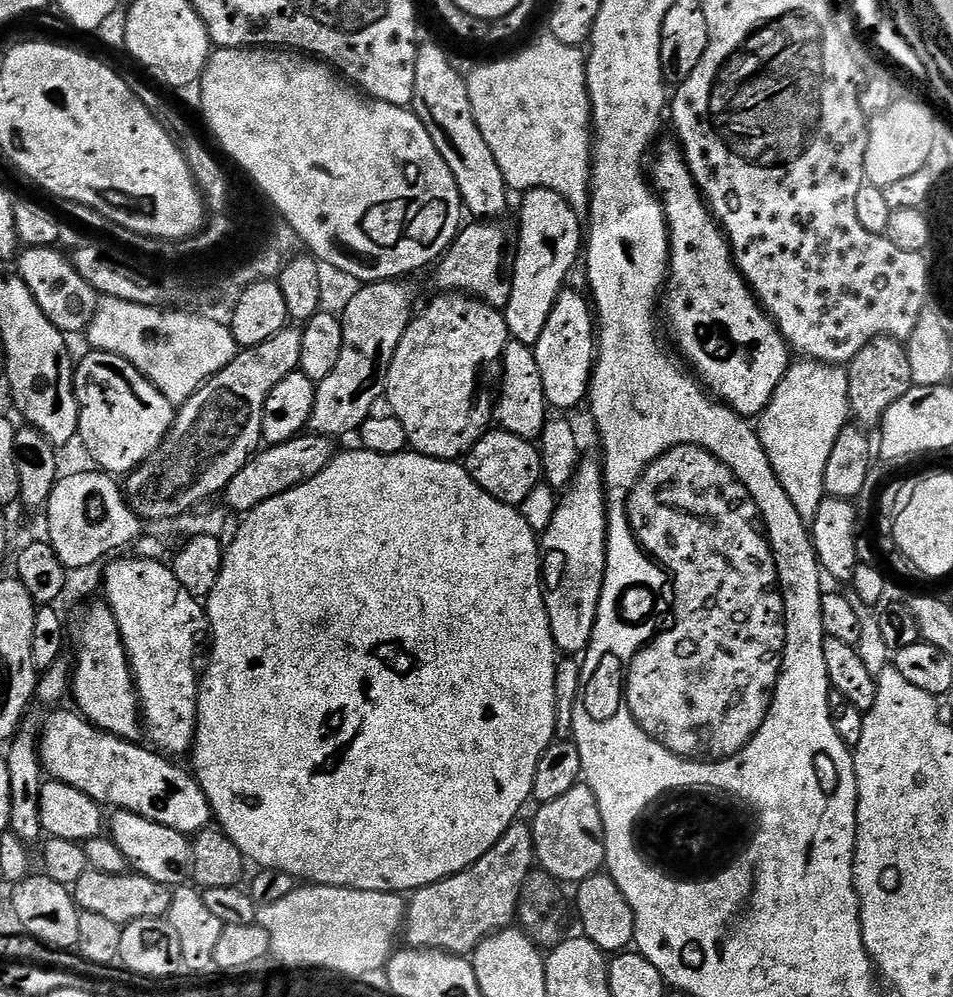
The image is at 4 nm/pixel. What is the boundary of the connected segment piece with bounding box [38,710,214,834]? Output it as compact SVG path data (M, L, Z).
M71 711L54 713L43 721L40 730L40 763L53 781L68 784L101 806L109 804L109 809L133 812L158 822L158 826L185 834L203 832L213 823L208 799L191 771L183 772L178 765L171 764L176 762L167 755L151 747L143 748L143 743L111 736L85 720L79 711Z

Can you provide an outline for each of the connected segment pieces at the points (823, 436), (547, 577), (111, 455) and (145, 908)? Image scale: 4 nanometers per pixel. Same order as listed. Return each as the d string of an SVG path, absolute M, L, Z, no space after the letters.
M807 358L799 362L789 367L778 390L774 390L774 398L770 398L766 410L758 417L758 431L766 458L770 458L770 466L778 482L782 482L782 490L794 502L802 522L811 526L818 506L826 499L824 475L830 450L834 450L838 434L850 423L852 407L848 373L843 367Z
M588 458L581 459L575 478L559 497L554 522L550 522L539 541L544 601L552 637L561 653L583 653L592 640L604 567L608 565L608 506L604 470L597 461L595 464Z
M88 350L74 368L72 386L76 389L78 402L79 443L84 443L88 456L97 469L109 474L127 474L133 472L151 452L156 450L166 434L172 429L172 421L176 418L177 409L146 377L126 358L118 358L118 354Z
M89 870L82 874L82 878L78 878L76 884L71 885L70 891L72 897L76 900L77 908L79 908L81 912L99 914L102 918L106 918L108 921L121 926L129 924L130 922L138 922L142 918L154 918L158 920L167 917L173 894L173 889L169 887L169 885L159 884L131 870L122 873L100 873Z

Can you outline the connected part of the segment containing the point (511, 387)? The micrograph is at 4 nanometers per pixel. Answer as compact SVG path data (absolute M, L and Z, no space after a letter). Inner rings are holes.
M509 339L504 355L498 361L500 367L500 397L494 400L494 420L503 431L523 440L539 441L544 424L550 418L546 394L542 390L542 374L538 374L535 351L529 345Z

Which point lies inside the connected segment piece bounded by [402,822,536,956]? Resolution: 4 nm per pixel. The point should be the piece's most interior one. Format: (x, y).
(455, 915)

